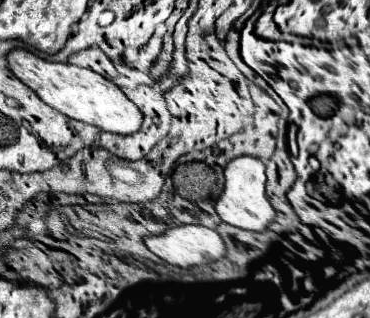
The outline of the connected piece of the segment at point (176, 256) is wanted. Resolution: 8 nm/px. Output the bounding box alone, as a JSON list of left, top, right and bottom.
[145,224,225,268]

